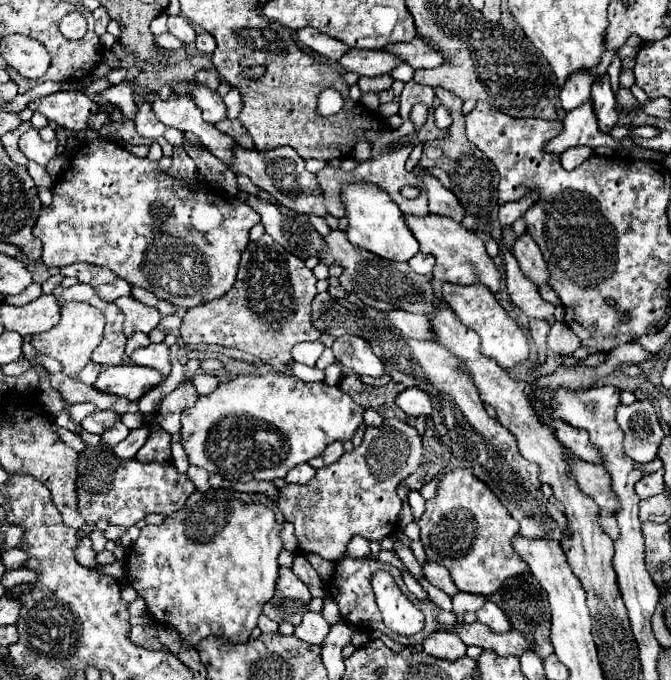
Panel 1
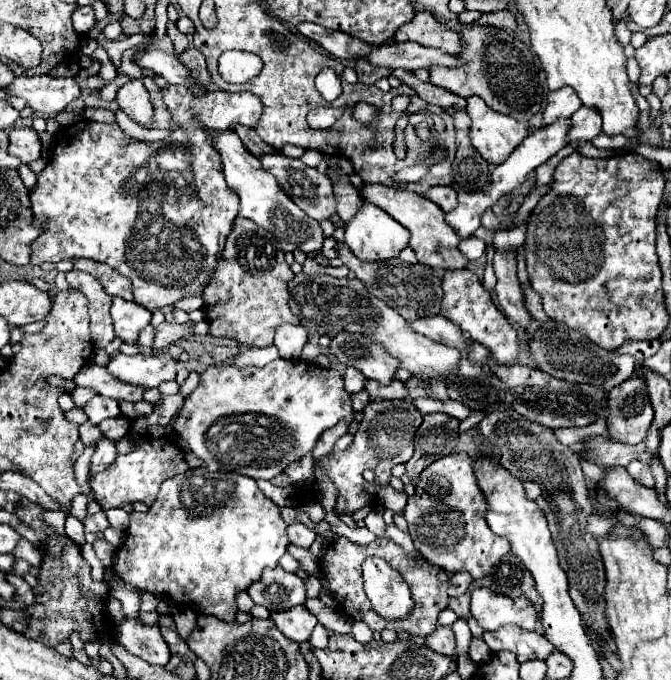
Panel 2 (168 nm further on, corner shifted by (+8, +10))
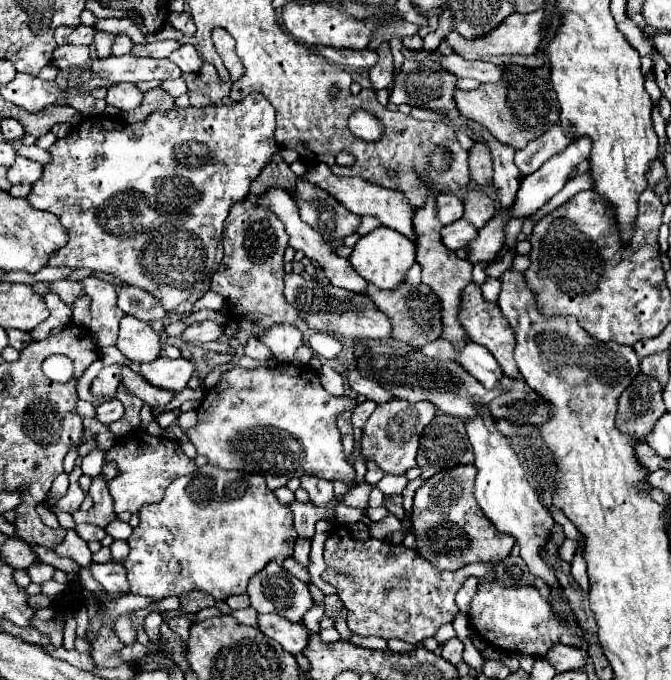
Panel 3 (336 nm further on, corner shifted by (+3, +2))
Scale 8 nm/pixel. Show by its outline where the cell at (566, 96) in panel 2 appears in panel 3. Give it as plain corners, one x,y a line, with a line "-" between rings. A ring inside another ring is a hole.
560,122
554,124
540,138
532,140
524,150
516,152
514,162
520,170
520,174
528,176
528,174
536,172
548,158
552,158
554,154
564,150
564,146
568,146
568,142
572,142
572,136
564,130
564,126

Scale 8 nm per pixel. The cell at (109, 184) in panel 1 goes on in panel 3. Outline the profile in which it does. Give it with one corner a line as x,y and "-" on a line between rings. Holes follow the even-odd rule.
250,94
242,102
234,104
222,104
222,106
206,106
206,108
172,108
172,110
156,110
152,112
144,122
140,124
126,124
116,118
86,118
80,122
80,126
74,126
66,138
58,138
52,148
52,162
44,166
42,178
34,182
32,192
28,196
28,202
36,210
48,210
56,214
62,222
62,226
68,232
68,244
62,246
58,252
54,252
48,260
48,266
66,266
66,268
88,268
88,270
98,270
104,274
112,274
120,278
124,284
138,286
146,292
150,292
154,298
162,302
162,308
166,312
174,314
190,314
194,302
210,288
212,274
216,272
216,246
222,246
222,230
224,230
224,220
230,214
232,204
244,202
246,196
250,194
250,182
260,174
260,170
270,162
272,154
278,150
274,142
274,110
272,104
262,96
262,94

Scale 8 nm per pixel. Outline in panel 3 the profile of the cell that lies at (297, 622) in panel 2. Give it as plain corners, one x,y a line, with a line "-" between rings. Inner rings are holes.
276,614
258,616
258,628
280,646
284,646
284,650
290,654
302,652
308,646
308,638
312,634
302,622
290,622

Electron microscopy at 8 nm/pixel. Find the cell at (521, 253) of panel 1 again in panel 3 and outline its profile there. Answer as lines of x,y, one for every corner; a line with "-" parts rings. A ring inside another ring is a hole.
476,188
464,194
464,216
472,222
478,230
488,224
492,218
492,198

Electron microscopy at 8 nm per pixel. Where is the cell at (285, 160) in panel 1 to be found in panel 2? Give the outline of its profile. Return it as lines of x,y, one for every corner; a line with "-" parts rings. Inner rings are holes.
281,152
261,156
261,164
263,164
265,170
269,170
273,176
277,176
277,180
279,180
281,188
285,190
285,194
301,210
305,210
305,214
309,218
313,218
317,222
323,222
323,220
331,220
337,214
337,210
335,210
337,202
335,202
335,194
333,194
333,182
327,178
327,174
321,174
319,170
305,166
305,162
301,162
299,158
287,158

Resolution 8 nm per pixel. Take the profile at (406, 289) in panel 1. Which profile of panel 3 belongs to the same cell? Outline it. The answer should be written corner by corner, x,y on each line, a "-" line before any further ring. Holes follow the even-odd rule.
402,282
394,290
382,290
382,288
376,288
374,284
368,284
366,292
376,304
380,304
380,310
384,310
392,318
392,326
394,326
392,338
394,340
422,348
426,342
432,342
442,334
442,330
444,330
442,306
440,306
440,298
432,292
432,288
428,288
424,284
412,286
410,282

